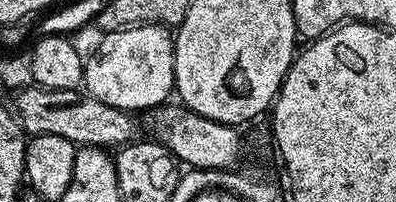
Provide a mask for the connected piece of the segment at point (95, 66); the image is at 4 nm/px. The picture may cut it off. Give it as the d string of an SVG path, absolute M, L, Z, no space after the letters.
M131 25L127 29L118 29L112 33L104 33L96 54L85 61L83 66L83 85L86 92L93 95L93 99L101 99L101 103L109 103L109 107L117 107L118 109L126 109L128 111L140 111L139 109L150 111L164 104L170 98L167 96L172 96L175 93L175 42L172 30L161 25Z

